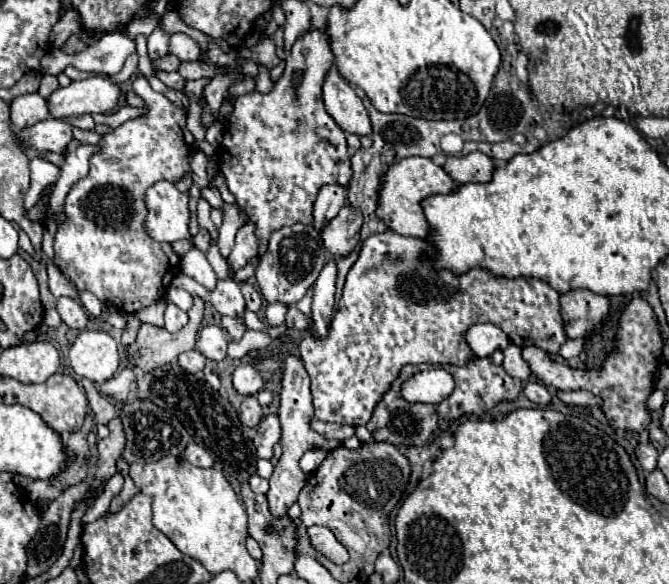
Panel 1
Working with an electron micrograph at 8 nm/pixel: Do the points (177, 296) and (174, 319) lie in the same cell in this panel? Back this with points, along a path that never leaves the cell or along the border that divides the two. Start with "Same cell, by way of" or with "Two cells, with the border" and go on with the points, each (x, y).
Two cells, with the border (168, 304), (173, 303), (173, 305), (177, 305), (177, 307), (180, 307), (183, 311), (188, 312)

